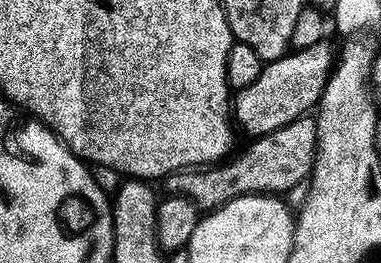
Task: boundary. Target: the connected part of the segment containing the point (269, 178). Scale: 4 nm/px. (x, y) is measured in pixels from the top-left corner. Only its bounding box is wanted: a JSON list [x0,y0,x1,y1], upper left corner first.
[164,118,319,214]

